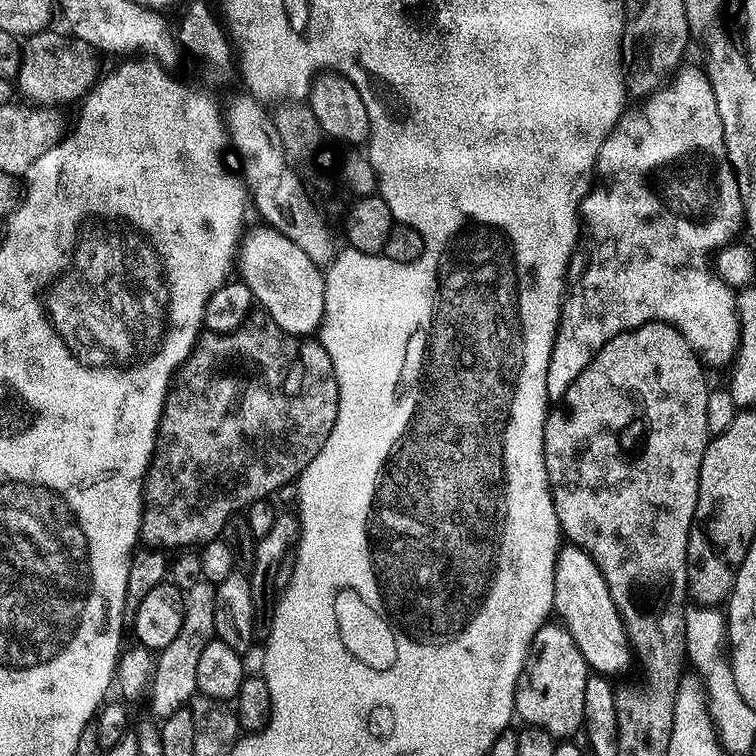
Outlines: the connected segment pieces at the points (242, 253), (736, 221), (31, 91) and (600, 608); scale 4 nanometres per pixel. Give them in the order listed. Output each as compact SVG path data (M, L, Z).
M259 226L260 228L249 227L243 233L238 247L238 276L249 290L257 305L260 304L263 311L282 330L291 333L292 336L308 338L319 329L320 320L324 316L324 272L321 265L306 258L306 253L298 250L290 238L286 238L277 228L271 226Z
M681 67L663 86L656 88L643 101L641 108L629 107L616 124L616 128L608 135L602 150L596 159L594 176L598 183L580 203L580 219L582 221L582 256L584 265L573 271L570 276L570 287L560 306L560 325L556 327L556 337L552 339L552 353L550 366L546 370L546 390L549 401L563 401L568 387L582 374L582 370L595 356L596 351L610 338L628 332L632 328L641 328L643 324L669 324L674 326L686 338L686 342L705 365L731 365L736 359L736 347L740 345L740 315L736 309L737 293L714 271L713 256L722 248L733 243L736 236L741 235L744 223L744 193L741 181L738 179L737 169L728 161L728 147L724 141L724 127L722 118L718 114L718 102L714 98L714 90L708 81L708 73L703 67Z
M52 31L35 32L27 37L22 48L22 61L18 73L20 88L32 102L51 102L58 106L70 100L83 101L95 88L96 81L101 79L101 53L71 34L63 36L60 32Z
M565 543L556 555L552 606L559 623L563 624L570 638L574 638L578 650L582 650L582 658L586 658L593 673L612 678L628 660L631 661L628 635L614 606L614 598L610 598L606 578L602 578L602 570L598 570L590 554L581 550L577 544Z

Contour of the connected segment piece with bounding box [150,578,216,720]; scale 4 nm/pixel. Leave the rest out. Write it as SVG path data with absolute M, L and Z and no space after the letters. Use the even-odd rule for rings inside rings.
M201 578L188 588L184 598L182 627L170 646L159 649L150 680L151 715L163 720L185 707L197 693L198 661L206 646L215 639L214 602L216 585Z

